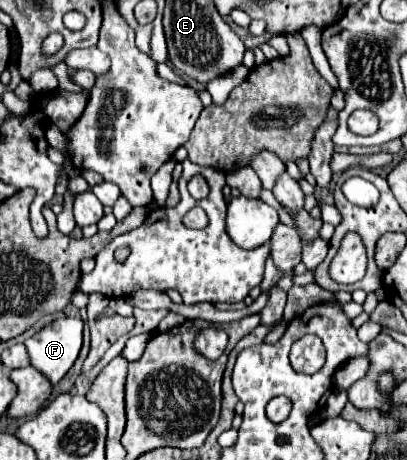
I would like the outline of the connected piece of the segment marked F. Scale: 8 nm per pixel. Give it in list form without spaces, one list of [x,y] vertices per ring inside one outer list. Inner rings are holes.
[[[59,318],[41,332],[25,340],[31,366],[51,384],[57,384],[77,360],[83,342],[83,322],[79,318]]]

